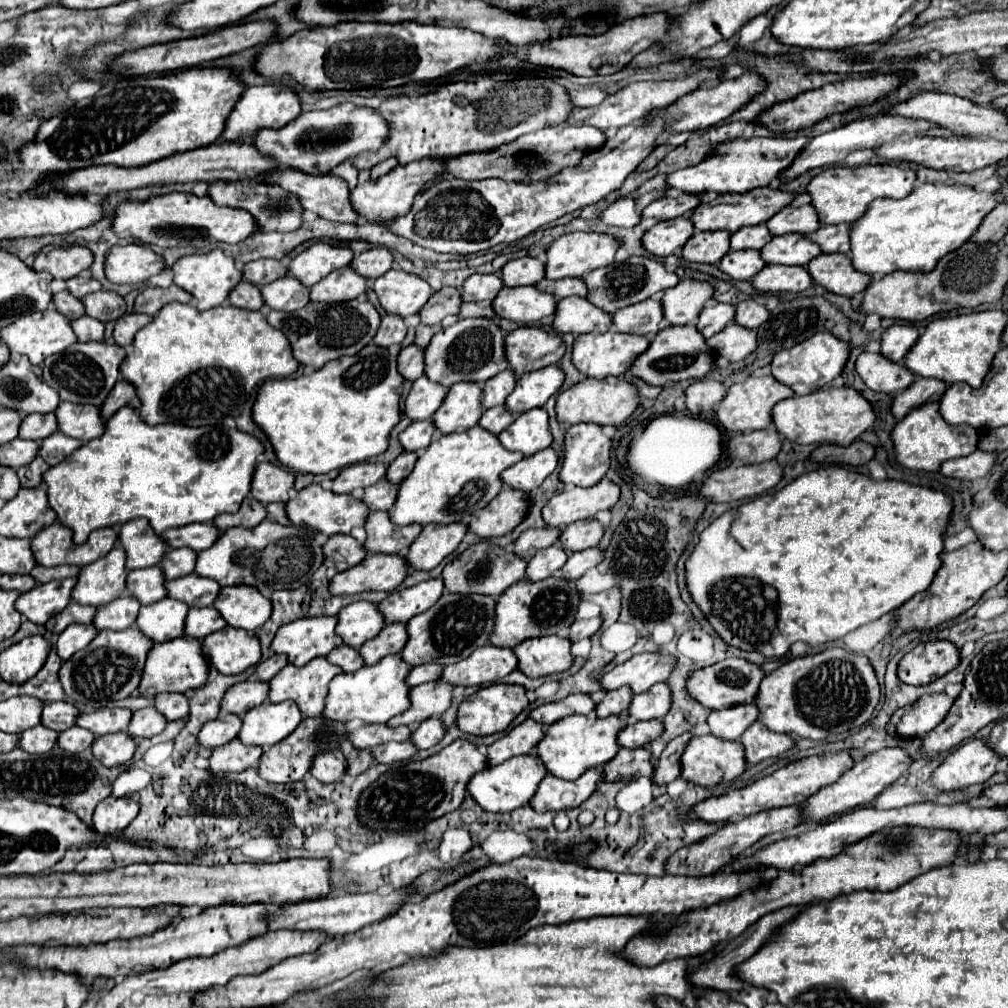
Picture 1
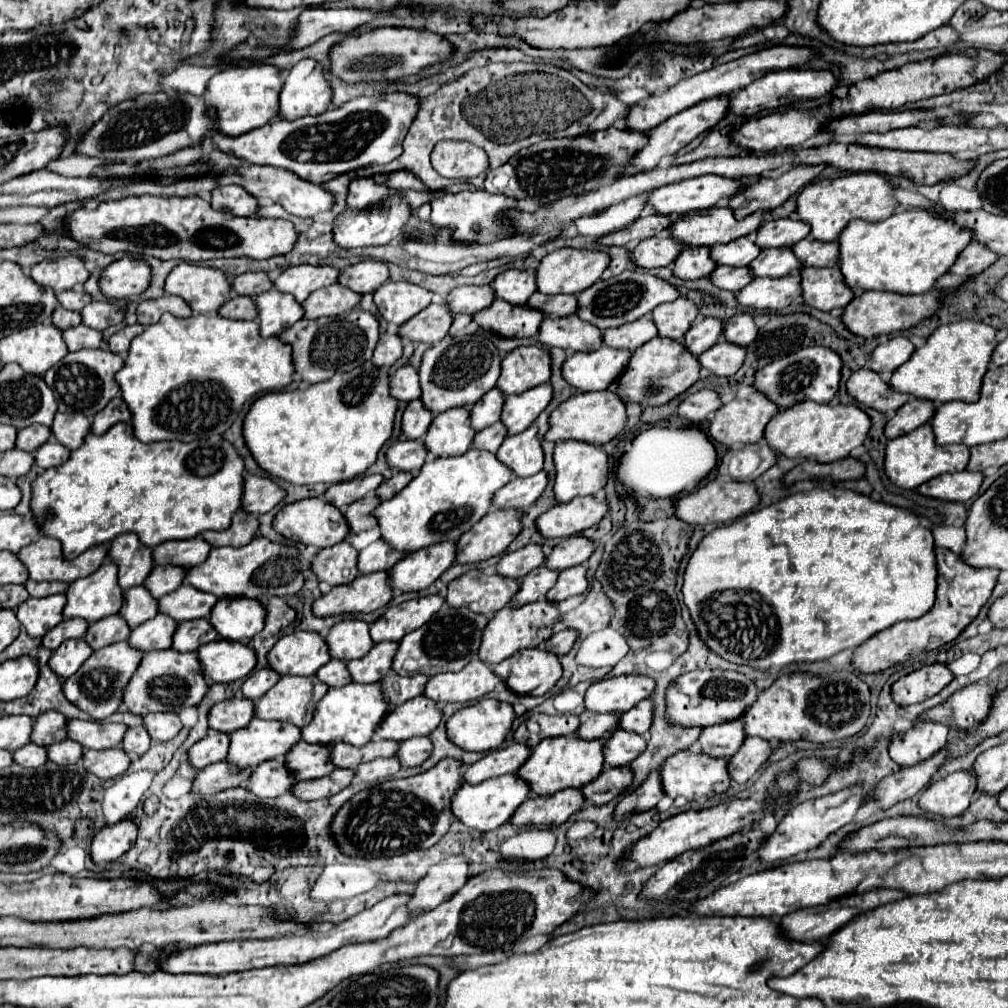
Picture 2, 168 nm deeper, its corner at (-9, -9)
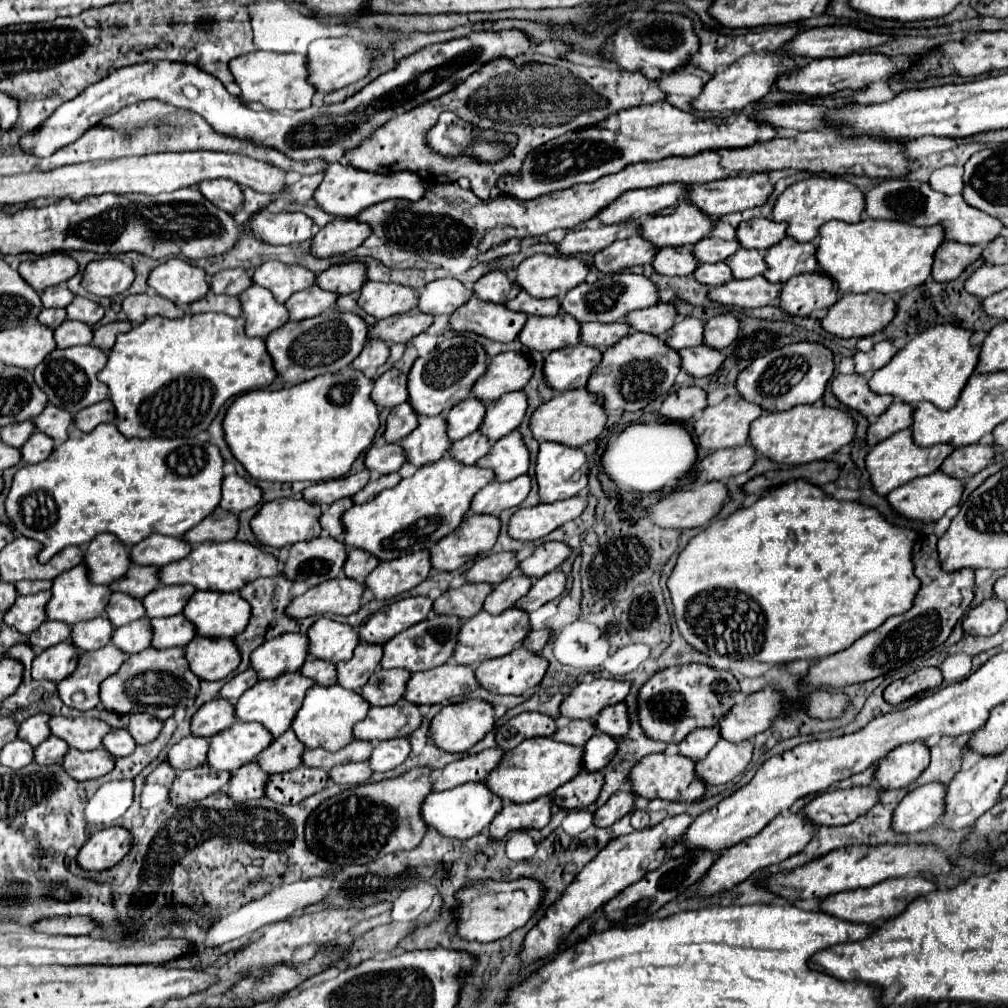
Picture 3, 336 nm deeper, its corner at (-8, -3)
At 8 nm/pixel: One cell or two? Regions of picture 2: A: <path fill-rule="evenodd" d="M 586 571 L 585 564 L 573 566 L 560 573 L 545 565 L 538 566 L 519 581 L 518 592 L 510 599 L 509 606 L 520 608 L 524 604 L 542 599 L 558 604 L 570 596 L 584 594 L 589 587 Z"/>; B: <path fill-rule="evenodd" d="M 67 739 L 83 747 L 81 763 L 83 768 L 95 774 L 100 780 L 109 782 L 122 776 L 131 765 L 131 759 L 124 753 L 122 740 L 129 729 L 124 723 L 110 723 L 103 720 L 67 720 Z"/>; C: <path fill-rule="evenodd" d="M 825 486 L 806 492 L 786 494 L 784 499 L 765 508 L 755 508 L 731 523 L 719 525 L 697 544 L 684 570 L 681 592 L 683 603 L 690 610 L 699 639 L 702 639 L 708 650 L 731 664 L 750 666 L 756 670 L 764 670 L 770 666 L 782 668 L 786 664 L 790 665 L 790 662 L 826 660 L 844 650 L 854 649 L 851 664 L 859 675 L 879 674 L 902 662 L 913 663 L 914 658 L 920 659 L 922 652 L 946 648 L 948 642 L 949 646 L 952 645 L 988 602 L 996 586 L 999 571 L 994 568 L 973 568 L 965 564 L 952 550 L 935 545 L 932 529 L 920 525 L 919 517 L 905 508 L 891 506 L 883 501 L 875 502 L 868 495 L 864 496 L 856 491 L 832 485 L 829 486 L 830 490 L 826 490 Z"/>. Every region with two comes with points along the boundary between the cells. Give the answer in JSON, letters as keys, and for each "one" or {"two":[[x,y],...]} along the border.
{"A":{"two":[[558,573],[553,586],[543,596],[544,598]]},"B":{"two":[[120,748],[101,749],[83,749]]},"C":{"two":[[935,545],[933,604],[920,617],[898,621],[854,649]]}}

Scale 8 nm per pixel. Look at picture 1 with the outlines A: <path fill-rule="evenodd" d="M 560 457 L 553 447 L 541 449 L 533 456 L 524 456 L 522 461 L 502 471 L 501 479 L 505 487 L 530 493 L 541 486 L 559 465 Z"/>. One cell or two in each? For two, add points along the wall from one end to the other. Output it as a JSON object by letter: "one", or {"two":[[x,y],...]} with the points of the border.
{"A":"one"}

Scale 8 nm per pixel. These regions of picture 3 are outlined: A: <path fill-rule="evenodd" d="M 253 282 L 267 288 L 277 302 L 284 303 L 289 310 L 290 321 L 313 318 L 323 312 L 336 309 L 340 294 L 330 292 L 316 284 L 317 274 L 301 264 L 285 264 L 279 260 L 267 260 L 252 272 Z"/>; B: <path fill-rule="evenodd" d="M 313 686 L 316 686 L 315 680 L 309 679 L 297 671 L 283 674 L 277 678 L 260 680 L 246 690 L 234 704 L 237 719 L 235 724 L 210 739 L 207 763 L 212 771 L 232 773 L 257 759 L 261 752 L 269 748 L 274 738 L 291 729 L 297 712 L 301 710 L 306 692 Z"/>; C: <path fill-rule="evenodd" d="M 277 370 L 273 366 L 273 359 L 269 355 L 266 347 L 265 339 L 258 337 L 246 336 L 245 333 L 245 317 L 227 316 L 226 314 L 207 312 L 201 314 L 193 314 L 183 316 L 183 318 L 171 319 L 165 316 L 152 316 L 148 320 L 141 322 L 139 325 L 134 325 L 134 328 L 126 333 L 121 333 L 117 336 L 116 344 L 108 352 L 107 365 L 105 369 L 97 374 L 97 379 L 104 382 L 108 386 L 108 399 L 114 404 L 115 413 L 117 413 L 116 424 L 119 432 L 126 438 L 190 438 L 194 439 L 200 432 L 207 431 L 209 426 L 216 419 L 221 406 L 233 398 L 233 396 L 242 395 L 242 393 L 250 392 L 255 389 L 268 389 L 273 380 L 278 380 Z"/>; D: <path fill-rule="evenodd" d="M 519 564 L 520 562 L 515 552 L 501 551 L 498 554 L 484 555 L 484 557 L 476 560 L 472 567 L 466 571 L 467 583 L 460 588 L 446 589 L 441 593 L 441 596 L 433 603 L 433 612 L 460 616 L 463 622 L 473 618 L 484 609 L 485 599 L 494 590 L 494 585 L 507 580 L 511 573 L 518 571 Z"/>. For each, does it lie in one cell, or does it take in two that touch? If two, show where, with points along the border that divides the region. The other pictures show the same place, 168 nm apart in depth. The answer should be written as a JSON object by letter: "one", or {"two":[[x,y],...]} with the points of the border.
{"A":{"two":[[315,282],[313,285],[295,291],[283,302]]},"B":{"two":[[237,720],[262,723],[274,737]]},"C":"one","D":{"two":[[467,581],[486,581],[494,584]]}}

